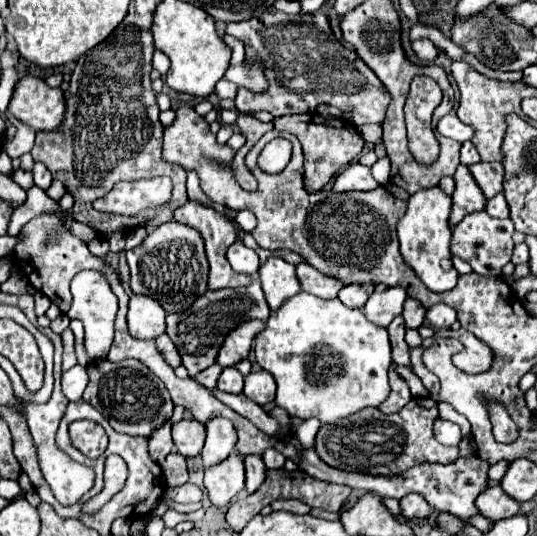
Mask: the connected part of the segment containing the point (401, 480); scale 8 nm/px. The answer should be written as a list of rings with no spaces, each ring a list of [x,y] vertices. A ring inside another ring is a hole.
[[[305,449],[301,455],[301,469],[305,473],[309,473],[311,477],[317,477],[321,481],[333,481],[333,483],[341,483],[341,485],[349,485],[353,489],[365,489],[365,491],[373,491],[381,497],[403,497],[407,493],[419,493],[425,497],[425,501],[429,505],[433,505],[439,511],[447,511],[459,519],[469,519],[473,515],[477,515],[477,505],[475,499],[489,487],[489,463],[479,459],[477,455],[471,457],[459,457],[457,461],[449,463],[449,465],[439,465],[439,463],[423,463],[423,465],[415,465],[409,471],[405,471],[403,475],[367,475],[367,473],[349,473],[349,471],[341,471],[335,467],[327,467],[323,465],[323,461],[319,461],[319,455],[313,449]]]

